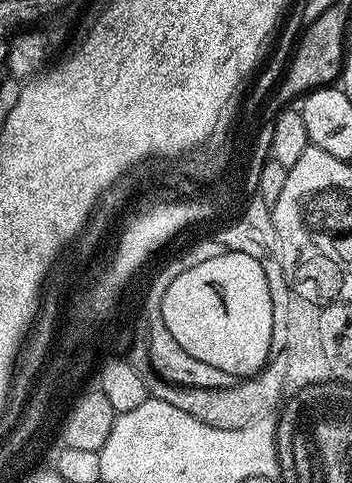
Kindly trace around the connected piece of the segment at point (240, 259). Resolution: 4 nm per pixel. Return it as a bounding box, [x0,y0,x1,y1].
[158,250,274,376]

